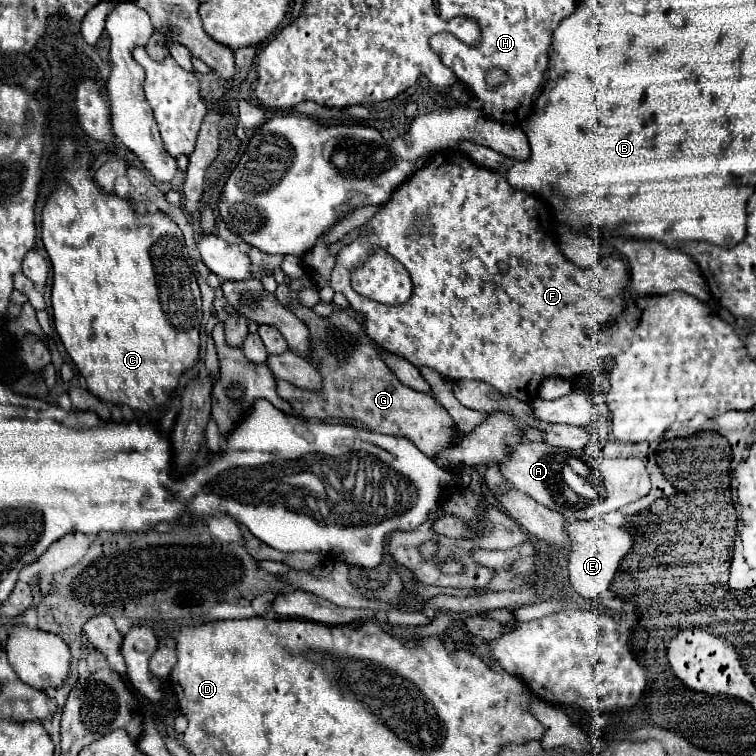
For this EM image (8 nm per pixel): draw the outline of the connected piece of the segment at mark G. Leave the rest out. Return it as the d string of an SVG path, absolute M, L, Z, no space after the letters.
M279 285L275 297L307 325L311 343L311 353L307 359L323 375L323 385L317 391L305 391L287 381L277 381L277 393L293 407L299 417L307 421L355 419L367 425L371 431L409 437L417 449L431 459L439 457L443 449L453 447L453 435L457 433L457 427L453 427L455 423L447 409L429 393L419 393L395 377L383 359L387 351L365 333L365 325L357 315L335 307L329 317L321 317L305 307L299 301L297 291L291 291L287 285Z

